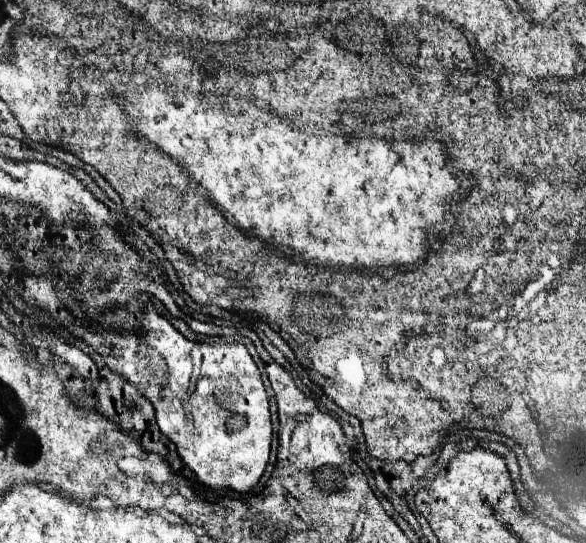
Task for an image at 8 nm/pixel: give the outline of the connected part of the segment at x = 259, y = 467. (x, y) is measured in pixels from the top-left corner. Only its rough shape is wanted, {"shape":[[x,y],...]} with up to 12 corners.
{"shape":[[152,307],[104,337],[106,365],[154,405],[182,463],[248,493],[272,441],[242,343],[212,345],[212,407],[192,405],[192,341]]}

